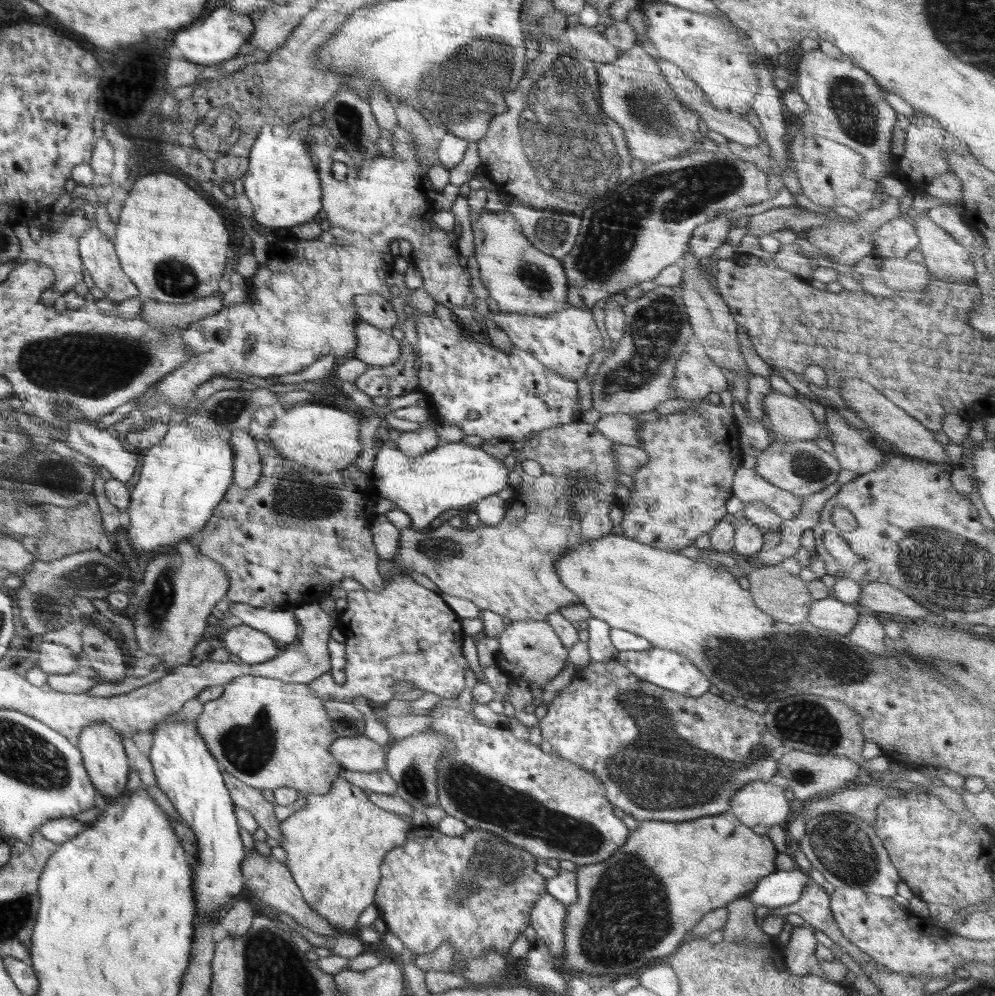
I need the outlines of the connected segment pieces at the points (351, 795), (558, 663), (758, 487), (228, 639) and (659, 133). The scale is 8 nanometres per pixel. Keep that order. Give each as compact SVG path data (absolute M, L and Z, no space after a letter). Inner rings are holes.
M338 777L326 794L305 794L305 797L306 807L290 815L279 826L283 834L279 846L286 852L285 866L302 891L307 906L323 916L334 931L347 934L356 926L362 911L374 902L376 887L382 878L380 867L385 854L394 847L404 845L415 825L408 823L404 814L378 807L361 788L343 778Z
M512 621L499 636L499 652L496 666L509 678L529 684L529 680L536 682L543 690L563 668L568 658L568 648L558 638L556 631L548 621Z
M739 467L733 478L733 495L742 503L758 501L771 508L783 520L791 520L800 514L802 500L788 491L770 485L754 469Z
M245 624L228 627L222 643L230 653L248 664L266 662L281 652L271 636Z
M638 42L612 62L595 63L602 111L623 128L633 158L642 157L647 165L686 154L710 131L696 111L690 111L676 98L655 60Z

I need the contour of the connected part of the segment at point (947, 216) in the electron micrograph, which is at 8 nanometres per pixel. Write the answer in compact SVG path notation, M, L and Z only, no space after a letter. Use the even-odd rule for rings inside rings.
M939 205L926 210L926 215L940 228L943 228L952 238L955 238L962 246L968 248L975 242L971 227L962 221L962 216L954 211L952 206Z

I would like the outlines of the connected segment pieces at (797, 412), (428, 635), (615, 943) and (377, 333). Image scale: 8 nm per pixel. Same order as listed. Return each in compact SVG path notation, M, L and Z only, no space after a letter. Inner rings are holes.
M772 390L762 400L772 439L778 442L794 442L795 440L814 440L827 438L831 440L831 432L824 423L818 423L812 412L802 405L797 397L791 397Z
M390 573L388 576L386 576L385 584L386 583L388 583L388 585L386 587L384 585L384 589L379 592L360 592L358 590L356 590L356 592L348 592L348 598L346 598L346 608L342 610L342 612L340 612L336 618L334 626L338 628L338 630L340 630L340 632L342 632L342 634L345 636L345 683L343 685L339 685L334 682L334 680L330 677L330 674L324 673L318 678L315 678L313 681L310 681L307 685L315 692L315 695L320 700L352 702L354 696L364 696L368 700L369 706L381 709L383 709L384 704L393 699L392 697L394 692L391 687L393 684L396 684L396 682L411 682L412 684L415 684L413 689L421 688L422 690L425 690L425 693L432 692L432 694L437 694L442 698L457 698L465 688L464 672L466 672L466 669L470 667L468 661L466 661L466 658L462 653L462 645L465 633L462 630L461 618L458 617L458 615L456 615L456 613L454 613L454 611L447 606L446 602L444 602L438 593L432 592L432 590L428 590L428 588L424 588L424 586L416 583L416 581L414 581L414 579L412 579L412 577L410 577L408 574Z
M726 811L714 816L704 816L694 820L684 822L664 822L664 821L646 821L640 822L637 828L632 831L624 846L614 851L614 854L604 862L584 865L577 868L577 901L567 909L564 927L564 954L556 959L558 970L564 974L571 972L586 972L594 974L594 968L602 970L602 974L630 974L636 968L642 968L654 958L667 957L669 954L674 955L677 949L685 942L685 936L696 926L700 919L714 909L724 907L729 902L748 895L756 888L761 878L774 874L777 871L774 860L779 852L776 850L770 837L754 833L751 828L744 826L732 813Z
M364 321L355 328L357 345L352 352L353 357L368 365L391 365L399 357L399 340L389 331L376 328Z

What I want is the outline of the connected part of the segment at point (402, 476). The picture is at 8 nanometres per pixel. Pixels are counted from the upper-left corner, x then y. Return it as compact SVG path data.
M384 440L375 457L372 480L380 499L390 500L396 509L404 511L410 517L410 528L414 531L422 531L445 510L472 509L478 500L510 488L514 480L502 460L486 454L480 446L471 446L462 440L441 442L434 450L414 458L402 454L396 442Z

